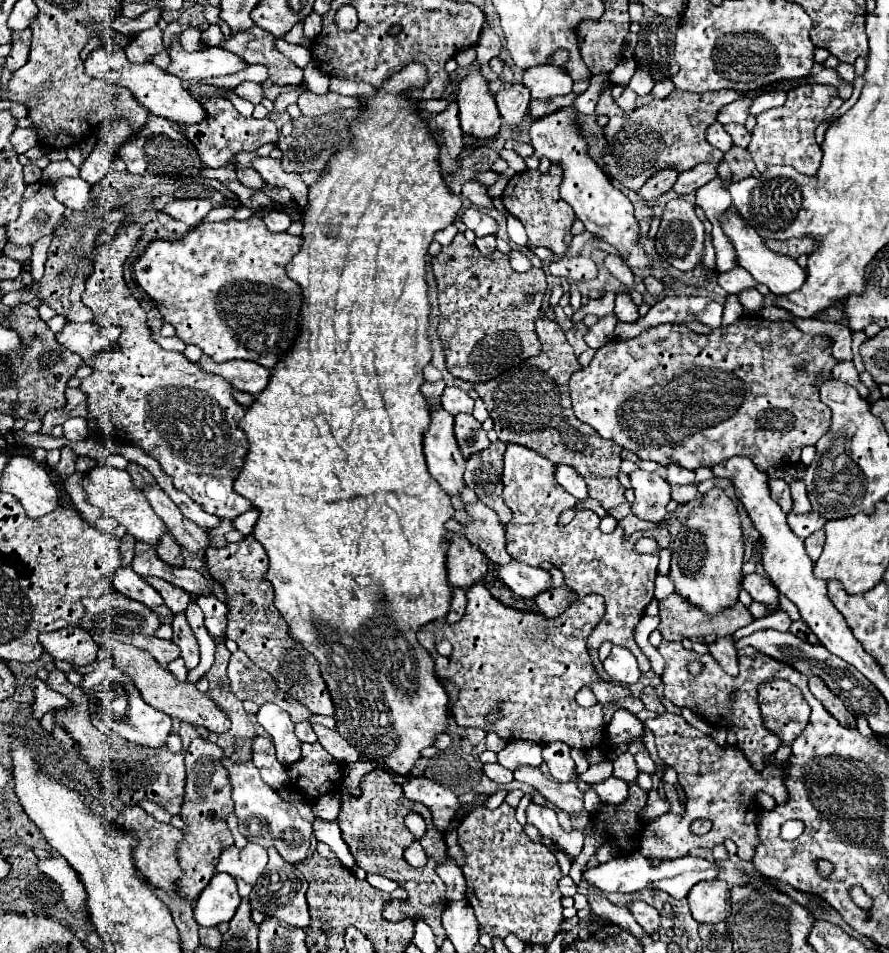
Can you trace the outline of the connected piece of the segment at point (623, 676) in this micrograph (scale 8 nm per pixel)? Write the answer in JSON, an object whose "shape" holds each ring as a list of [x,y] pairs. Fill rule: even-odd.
{"shape":[[[619,645],[611,649],[611,655],[603,661],[603,669],[613,681],[623,683],[623,685],[637,683],[641,675],[637,667],[637,659],[629,653],[629,649],[619,647]]]}

